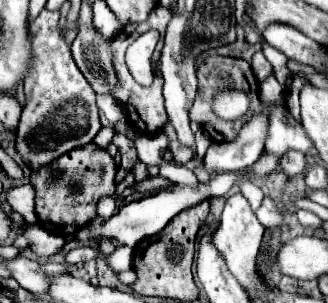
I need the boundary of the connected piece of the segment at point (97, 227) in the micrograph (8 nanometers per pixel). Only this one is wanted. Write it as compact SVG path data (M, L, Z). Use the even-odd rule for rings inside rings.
M266 152L246 174L236 174L236 172L230 174L230 172L224 172L222 176L212 176L208 182L200 182L196 188L180 186L180 184L178 184L178 186L174 186L174 188L166 188L166 190L162 190L162 192L158 192L158 194L152 194L152 196L146 196L146 198L140 198L140 200L130 202L130 204L122 206L118 214L114 214L114 216L110 216L110 218L100 218L100 216L96 216L96 218L90 222L90 228L88 228L88 230L90 230L90 242L100 242L100 240L108 238L108 240L116 240L118 244L136 246L140 240L158 234L158 232L160 232L176 214L180 214L182 210L192 208L194 204L200 204L202 200L208 200L208 198L226 196L226 194L232 190L232 186L236 186L244 176L250 176L250 178L258 176L258 178L262 178L262 176L274 172L274 170L278 168L278 162L280 162L280 158L276 158L276 156L272 156L272 154Z

